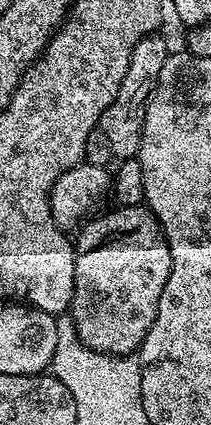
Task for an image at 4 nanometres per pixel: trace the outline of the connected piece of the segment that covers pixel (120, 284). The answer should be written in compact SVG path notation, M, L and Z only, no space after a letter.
M146 204L120 205L112 208L112 210L112 213L107 213L104 217L89 222L80 231L79 238L77 236L74 238L73 244L77 250L75 254L75 294L71 300L69 316L74 324L75 334L90 349L98 349L101 353L110 353L112 355L131 355L143 344L149 327L153 327L153 323L157 319L157 307L161 299L161 291L165 291L165 283L169 283L169 275L171 274L171 252L167 246L167 240L163 237L163 228L160 227L158 219L152 215Z

